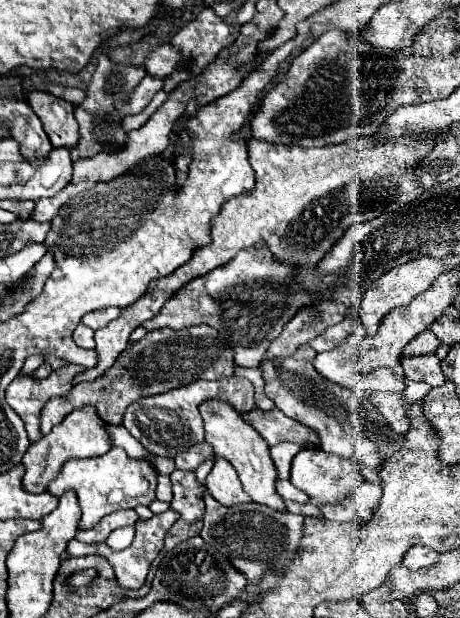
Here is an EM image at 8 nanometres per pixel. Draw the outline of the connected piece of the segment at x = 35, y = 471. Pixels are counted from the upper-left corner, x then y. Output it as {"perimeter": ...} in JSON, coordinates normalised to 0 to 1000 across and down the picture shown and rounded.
{"perimeter":[[[178,660],[152,667],[126,689],[109,696],[109,702],[91,706],[83,715],[74,715],[61,731],[52,735],[52,773],[48,786],[65,799],[91,799],[104,793],[104,783],[126,770],[135,761],[135,751],[152,741],[200,741],[200,738],[222,738],[239,725],[235,702],[226,696],[226,683],[213,676],[204,660]]]}

